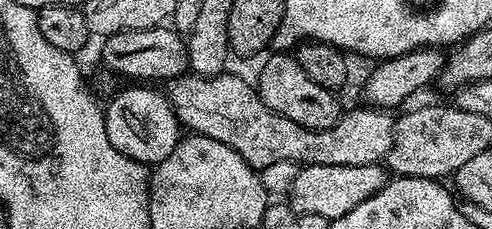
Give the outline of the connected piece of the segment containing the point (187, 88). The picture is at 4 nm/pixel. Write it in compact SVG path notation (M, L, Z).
M225 70L216 76L200 76L185 74L167 81L166 95L176 112L176 120L189 133L214 138L214 142L222 142L222 146L230 146L230 150L238 153L251 168L262 169L274 162L294 162L297 166L313 164L314 166L366 166L380 164L385 159L392 145L392 129L394 120L387 111L363 106L353 112L345 111L336 124L326 130L314 130L306 126L298 126L298 122L290 122L282 114L270 110L262 102L259 91L252 88L240 76L231 76Z

